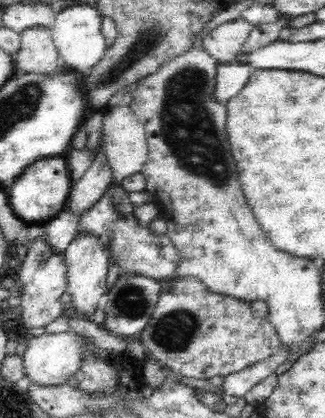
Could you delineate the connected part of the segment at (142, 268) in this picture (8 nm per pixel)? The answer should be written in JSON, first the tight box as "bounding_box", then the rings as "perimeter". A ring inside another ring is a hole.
{"bounding_box":[77,179,181,281],"perimeter":[[[114,179],[109,181],[105,187],[103,195],[97,199],[93,206],[81,213],[80,222],[77,226],[79,231],[88,231],[99,236],[107,236],[109,263],[118,265],[120,270],[119,277],[133,277],[139,275],[155,281],[167,281],[175,277],[178,263],[181,261],[181,254],[174,246],[167,234],[155,233],[148,225],[141,225],[134,213],[125,214],[120,212],[113,203],[110,190],[119,186]]]}

